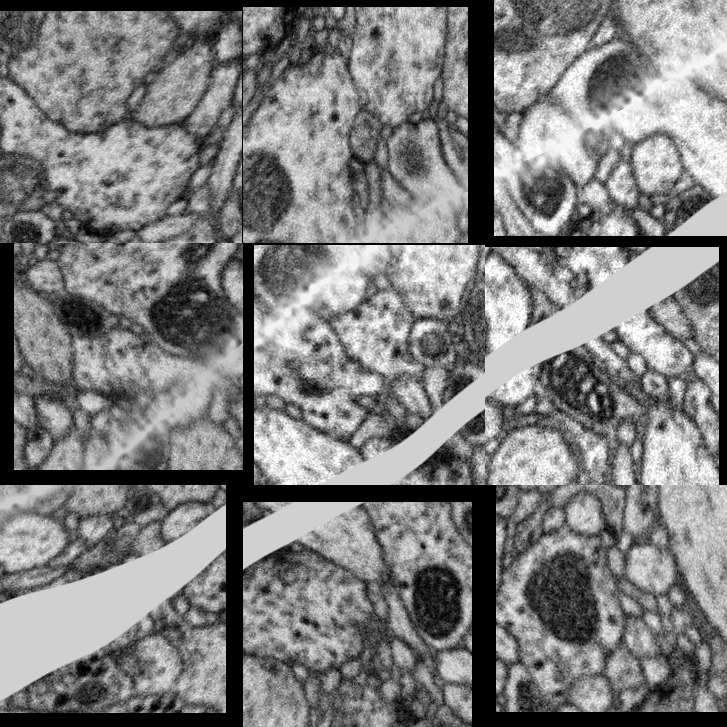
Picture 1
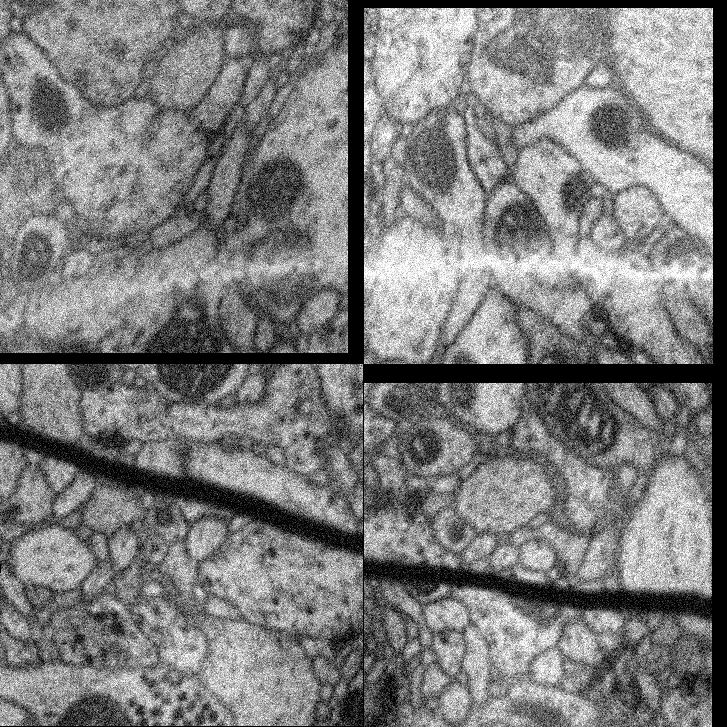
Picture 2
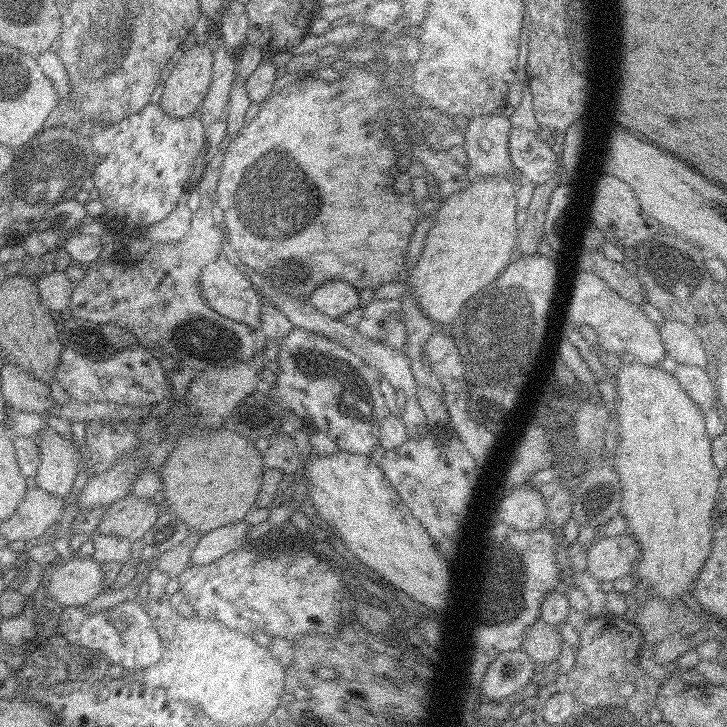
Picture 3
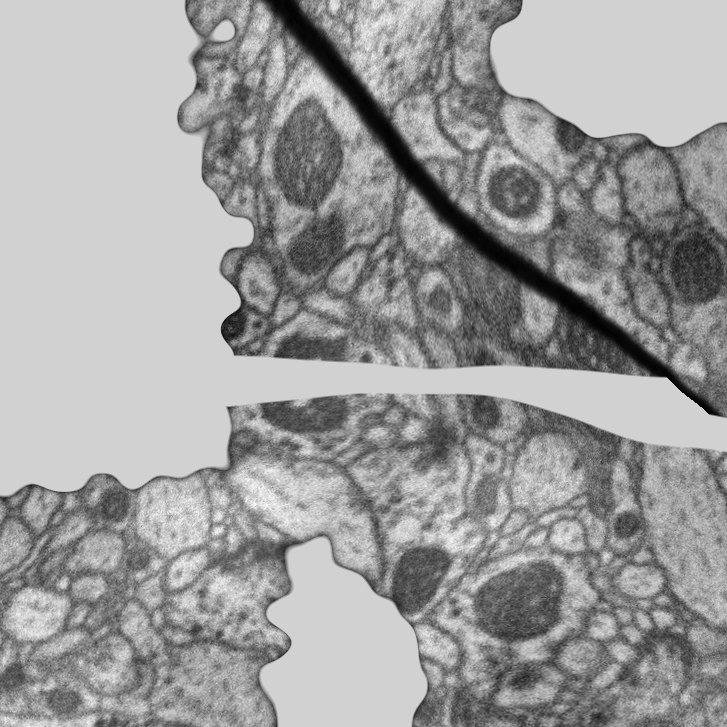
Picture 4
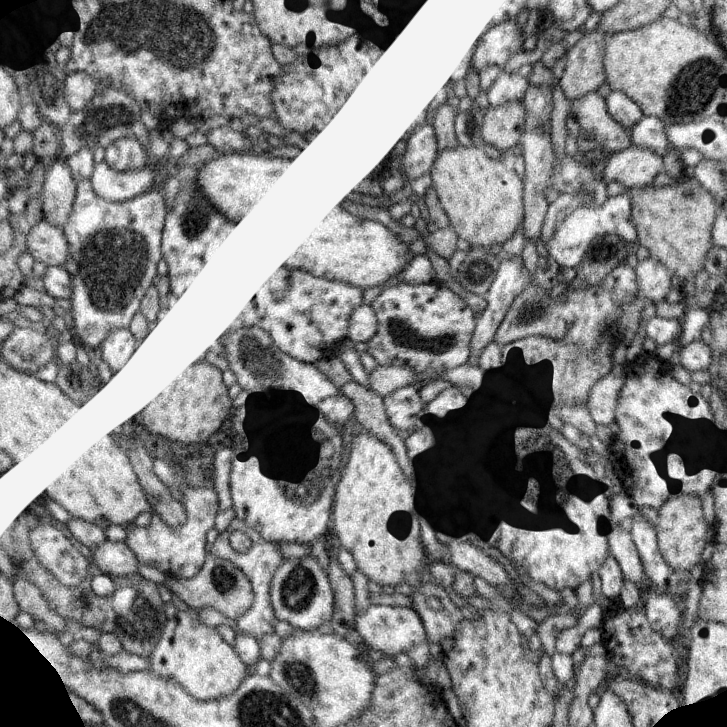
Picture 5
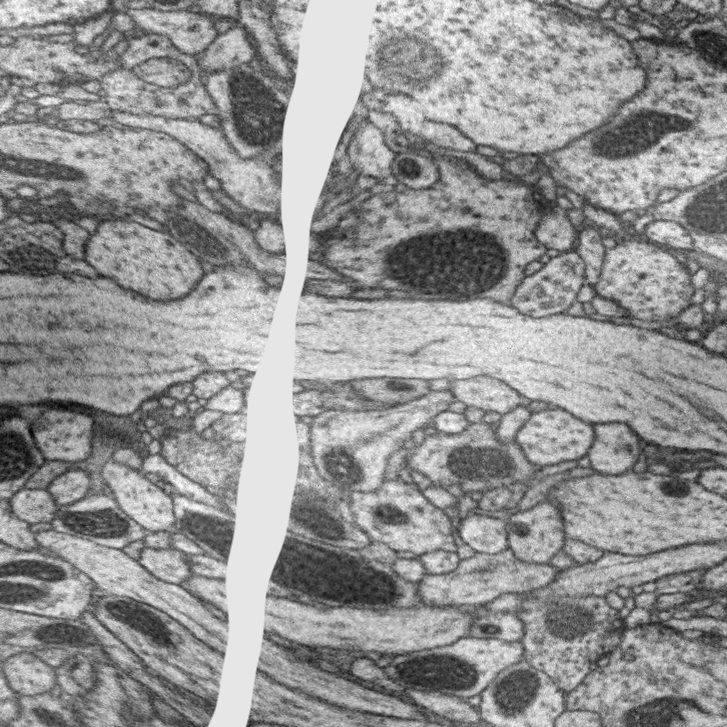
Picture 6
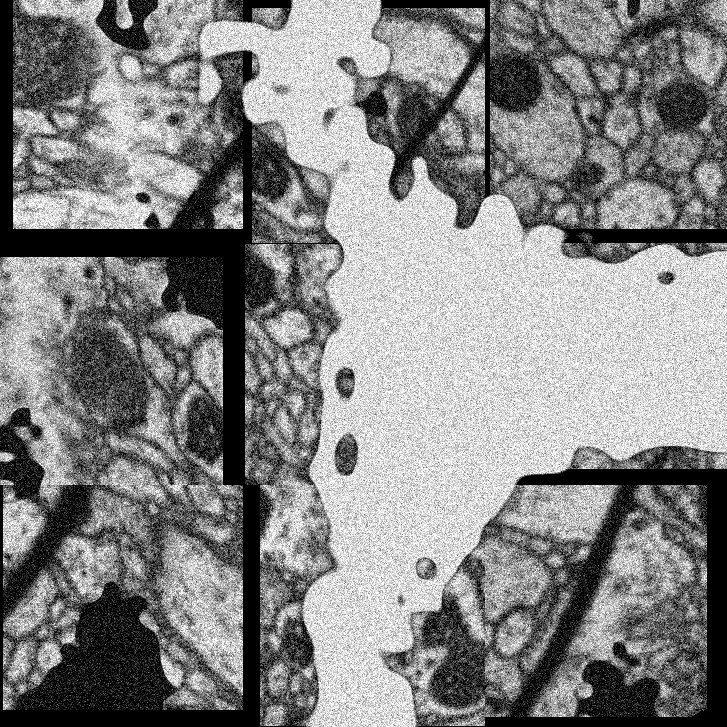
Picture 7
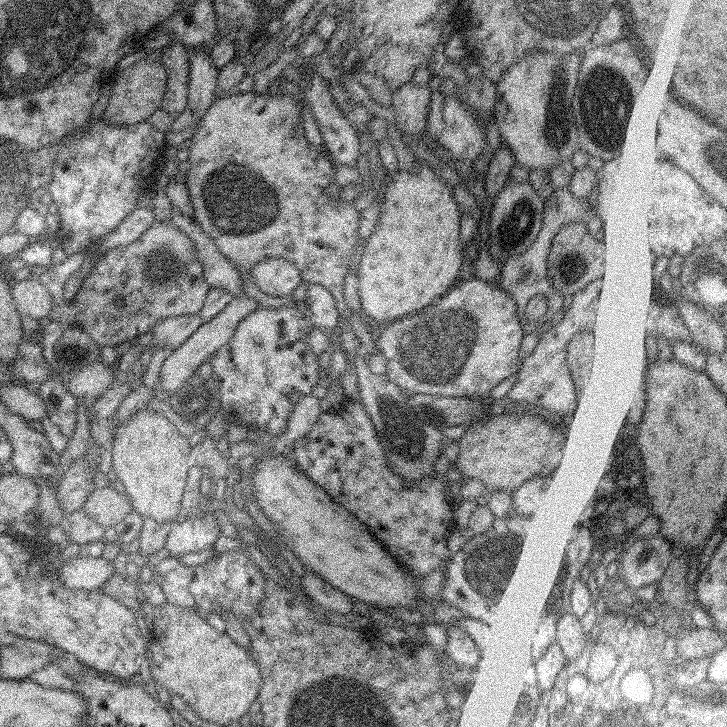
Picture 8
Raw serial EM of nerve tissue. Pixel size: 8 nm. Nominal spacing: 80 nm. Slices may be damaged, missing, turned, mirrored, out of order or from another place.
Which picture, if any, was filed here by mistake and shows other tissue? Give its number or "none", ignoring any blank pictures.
6

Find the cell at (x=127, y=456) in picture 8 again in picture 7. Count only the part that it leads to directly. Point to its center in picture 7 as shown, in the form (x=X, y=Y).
(x=495, y=579)

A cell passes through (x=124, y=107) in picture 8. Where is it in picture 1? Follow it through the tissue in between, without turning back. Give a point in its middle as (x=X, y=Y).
(x=178, y=88)

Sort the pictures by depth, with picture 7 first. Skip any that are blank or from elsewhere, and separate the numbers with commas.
7, 2, 1, 4, 3, 5, 8

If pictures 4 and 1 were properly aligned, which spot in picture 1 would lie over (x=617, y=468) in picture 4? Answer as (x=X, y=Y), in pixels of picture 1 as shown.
(x=612, y=444)

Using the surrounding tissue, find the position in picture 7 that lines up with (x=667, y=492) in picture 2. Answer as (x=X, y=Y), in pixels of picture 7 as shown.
(x=164, y=544)

